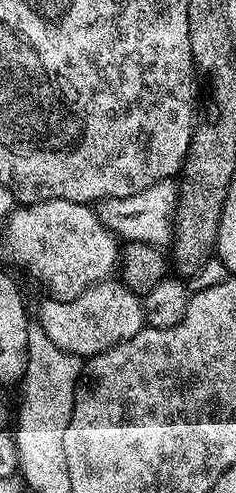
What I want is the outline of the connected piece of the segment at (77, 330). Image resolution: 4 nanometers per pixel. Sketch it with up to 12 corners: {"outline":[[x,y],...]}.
{"outline":[[94,283],[49,297],[40,330],[70,355],[98,355],[146,326],[142,296]]}

